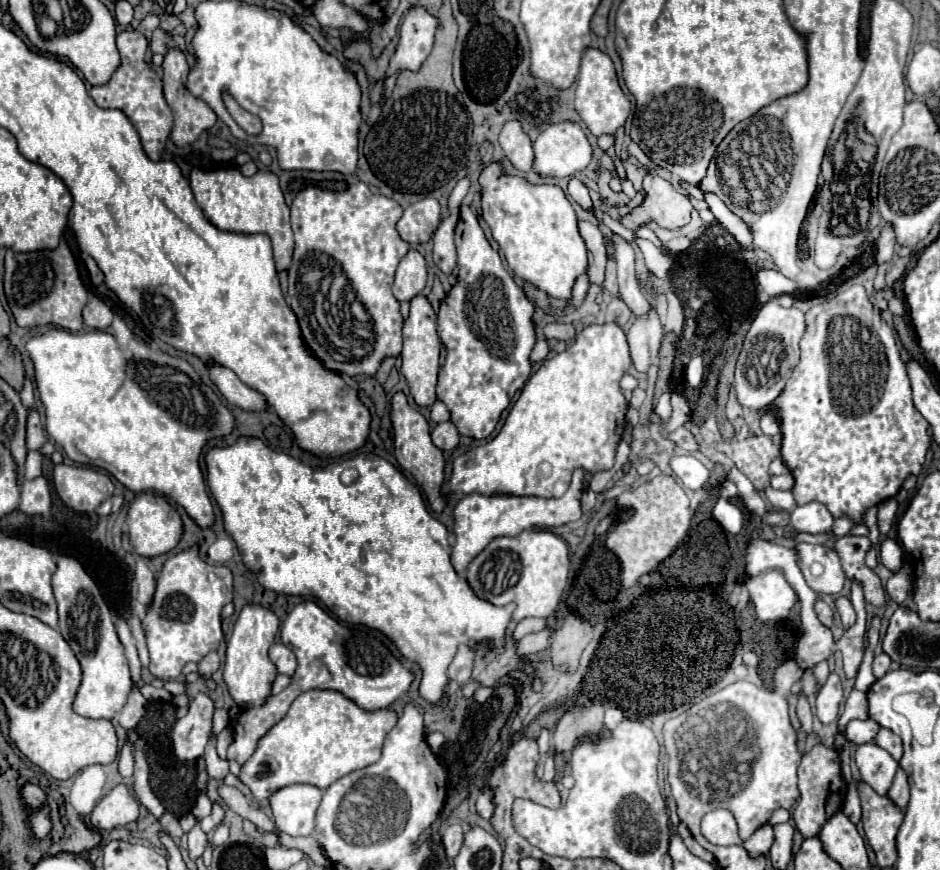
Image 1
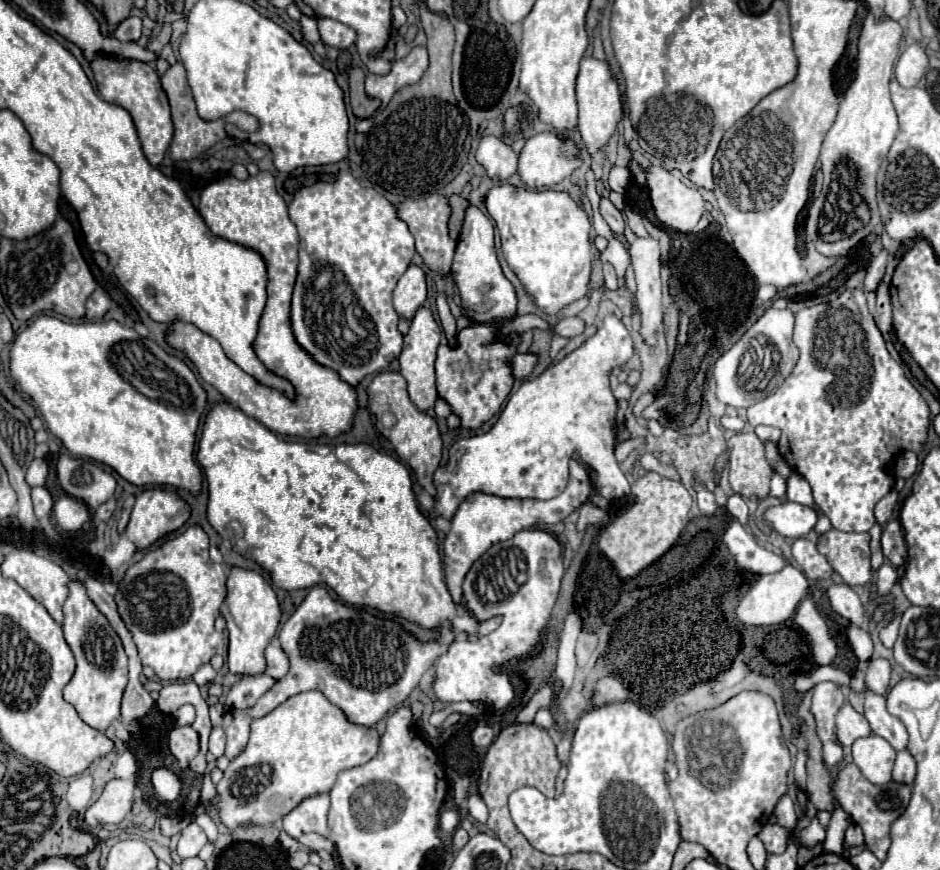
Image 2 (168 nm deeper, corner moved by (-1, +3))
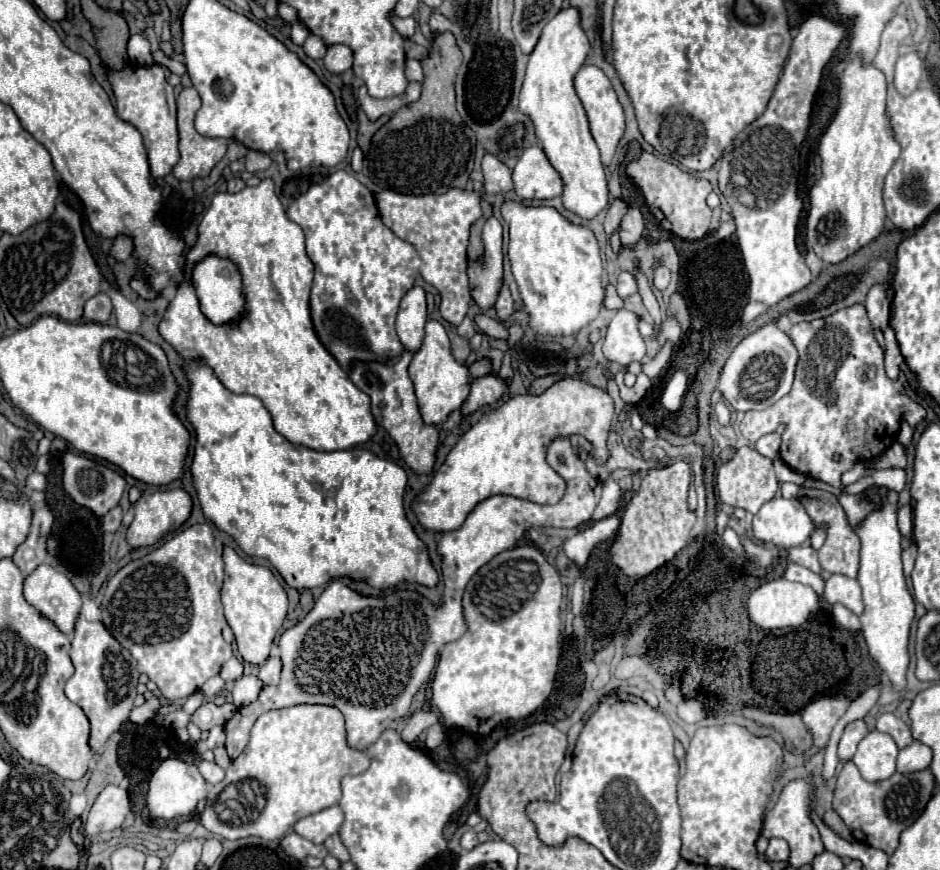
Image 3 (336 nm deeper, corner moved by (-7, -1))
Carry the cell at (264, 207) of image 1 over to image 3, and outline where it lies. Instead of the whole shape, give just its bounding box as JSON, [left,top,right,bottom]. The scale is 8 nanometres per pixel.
[159,179,377,451]

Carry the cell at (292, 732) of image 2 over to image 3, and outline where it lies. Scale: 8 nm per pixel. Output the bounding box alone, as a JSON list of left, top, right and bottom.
[197,705,371,841]

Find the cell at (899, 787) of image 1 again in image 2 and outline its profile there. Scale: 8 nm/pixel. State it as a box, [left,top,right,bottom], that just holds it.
[893,751,915,785]

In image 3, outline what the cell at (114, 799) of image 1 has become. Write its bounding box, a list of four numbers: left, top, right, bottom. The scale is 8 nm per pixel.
[85,785,131,835]

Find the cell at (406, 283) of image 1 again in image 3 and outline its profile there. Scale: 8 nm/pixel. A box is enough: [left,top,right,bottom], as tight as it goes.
[397,285,427,351]

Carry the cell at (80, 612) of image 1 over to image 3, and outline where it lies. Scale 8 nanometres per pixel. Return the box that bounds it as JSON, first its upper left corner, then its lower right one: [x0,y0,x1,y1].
[65,615,137,753]

